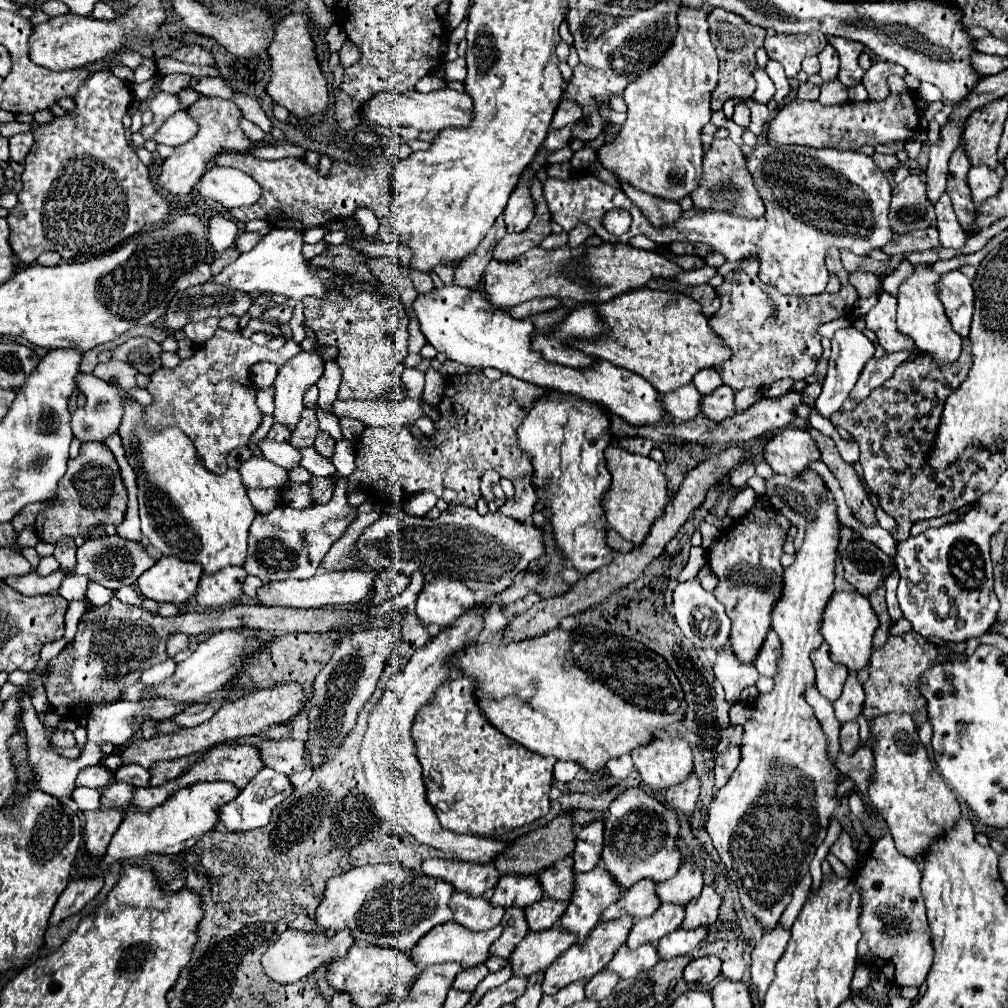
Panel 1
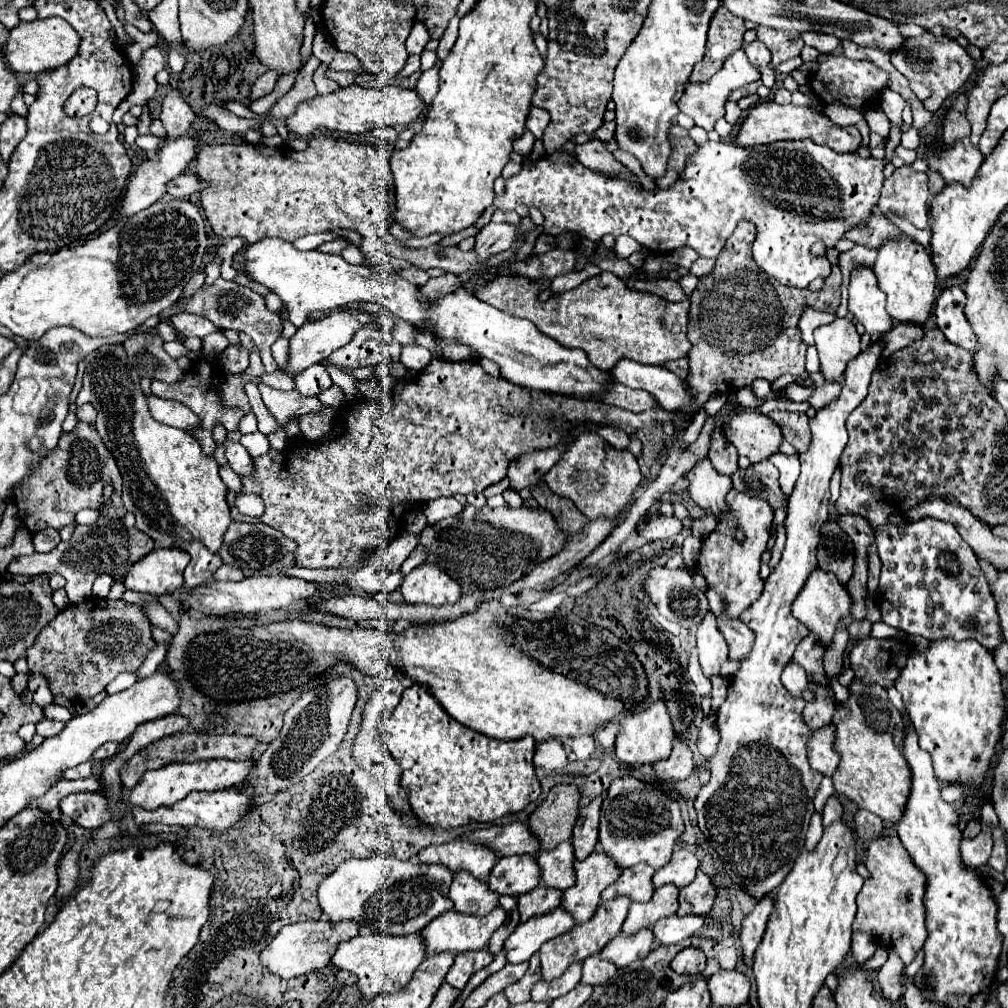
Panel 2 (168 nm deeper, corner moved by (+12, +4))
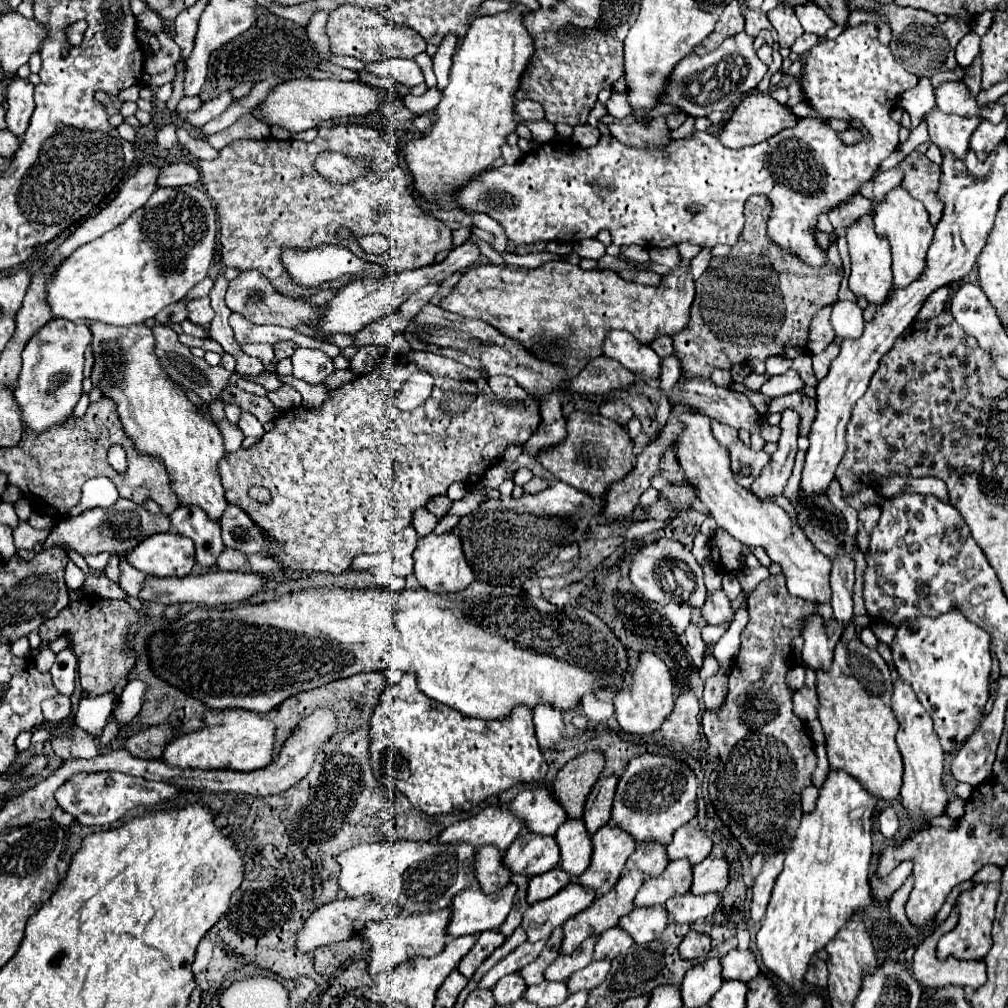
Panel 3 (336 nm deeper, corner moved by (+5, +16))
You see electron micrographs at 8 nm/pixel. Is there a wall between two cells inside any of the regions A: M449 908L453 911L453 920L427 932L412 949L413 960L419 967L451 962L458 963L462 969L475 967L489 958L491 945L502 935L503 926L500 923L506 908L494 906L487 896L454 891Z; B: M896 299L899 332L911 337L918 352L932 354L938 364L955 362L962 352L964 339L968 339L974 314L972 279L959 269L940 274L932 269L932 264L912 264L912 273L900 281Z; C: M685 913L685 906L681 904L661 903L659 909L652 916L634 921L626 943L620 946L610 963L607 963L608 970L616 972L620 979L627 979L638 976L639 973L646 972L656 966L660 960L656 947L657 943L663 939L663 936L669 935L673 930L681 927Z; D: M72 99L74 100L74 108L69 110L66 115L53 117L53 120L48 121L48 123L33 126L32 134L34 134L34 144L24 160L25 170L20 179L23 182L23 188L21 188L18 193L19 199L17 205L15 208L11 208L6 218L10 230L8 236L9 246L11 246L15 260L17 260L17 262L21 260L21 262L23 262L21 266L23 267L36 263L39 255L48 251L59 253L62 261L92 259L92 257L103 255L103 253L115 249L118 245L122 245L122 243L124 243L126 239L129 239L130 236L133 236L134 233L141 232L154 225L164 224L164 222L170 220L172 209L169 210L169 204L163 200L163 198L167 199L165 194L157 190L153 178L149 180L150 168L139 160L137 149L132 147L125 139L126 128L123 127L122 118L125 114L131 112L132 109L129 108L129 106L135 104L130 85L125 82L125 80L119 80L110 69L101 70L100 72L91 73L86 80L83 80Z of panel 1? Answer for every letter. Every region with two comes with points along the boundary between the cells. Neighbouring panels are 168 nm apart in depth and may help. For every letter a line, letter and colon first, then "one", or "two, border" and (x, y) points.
A: two, border (453, 920), (474, 931), (483, 931), (497, 924), (499, 925)
B: two, border (941, 274), (937, 287), (944, 314), (952, 328), (963, 339)
C: two, border (626, 943), (631, 948), (638, 947), (647, 942), (655, 945)
D: one

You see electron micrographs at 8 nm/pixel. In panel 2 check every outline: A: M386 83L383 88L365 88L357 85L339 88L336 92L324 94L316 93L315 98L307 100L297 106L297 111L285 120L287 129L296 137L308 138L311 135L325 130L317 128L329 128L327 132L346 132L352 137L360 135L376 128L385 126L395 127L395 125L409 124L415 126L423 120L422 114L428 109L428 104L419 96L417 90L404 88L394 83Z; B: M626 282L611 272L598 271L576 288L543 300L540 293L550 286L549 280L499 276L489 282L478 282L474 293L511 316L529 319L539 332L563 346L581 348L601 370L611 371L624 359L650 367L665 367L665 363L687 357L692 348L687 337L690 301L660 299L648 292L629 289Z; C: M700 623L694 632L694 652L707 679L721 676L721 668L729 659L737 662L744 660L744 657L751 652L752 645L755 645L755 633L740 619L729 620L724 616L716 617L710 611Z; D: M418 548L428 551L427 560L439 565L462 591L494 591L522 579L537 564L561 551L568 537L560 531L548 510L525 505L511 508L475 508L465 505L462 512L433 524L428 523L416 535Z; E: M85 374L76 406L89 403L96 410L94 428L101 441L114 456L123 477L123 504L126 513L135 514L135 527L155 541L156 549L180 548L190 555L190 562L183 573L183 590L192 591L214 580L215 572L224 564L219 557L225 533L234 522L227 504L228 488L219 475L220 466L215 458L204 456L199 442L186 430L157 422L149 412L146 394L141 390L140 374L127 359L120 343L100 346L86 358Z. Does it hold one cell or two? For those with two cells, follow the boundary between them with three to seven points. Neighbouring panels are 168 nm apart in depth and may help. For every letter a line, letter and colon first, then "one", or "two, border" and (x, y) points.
A: one
B: one
C: two, border (716, 617), (715, 625), (727, 644), (729, 658)
D: one
E: two, border (182, 548), (181, 546), (186, 541), (197, 540), (211, 552), (217, 553)

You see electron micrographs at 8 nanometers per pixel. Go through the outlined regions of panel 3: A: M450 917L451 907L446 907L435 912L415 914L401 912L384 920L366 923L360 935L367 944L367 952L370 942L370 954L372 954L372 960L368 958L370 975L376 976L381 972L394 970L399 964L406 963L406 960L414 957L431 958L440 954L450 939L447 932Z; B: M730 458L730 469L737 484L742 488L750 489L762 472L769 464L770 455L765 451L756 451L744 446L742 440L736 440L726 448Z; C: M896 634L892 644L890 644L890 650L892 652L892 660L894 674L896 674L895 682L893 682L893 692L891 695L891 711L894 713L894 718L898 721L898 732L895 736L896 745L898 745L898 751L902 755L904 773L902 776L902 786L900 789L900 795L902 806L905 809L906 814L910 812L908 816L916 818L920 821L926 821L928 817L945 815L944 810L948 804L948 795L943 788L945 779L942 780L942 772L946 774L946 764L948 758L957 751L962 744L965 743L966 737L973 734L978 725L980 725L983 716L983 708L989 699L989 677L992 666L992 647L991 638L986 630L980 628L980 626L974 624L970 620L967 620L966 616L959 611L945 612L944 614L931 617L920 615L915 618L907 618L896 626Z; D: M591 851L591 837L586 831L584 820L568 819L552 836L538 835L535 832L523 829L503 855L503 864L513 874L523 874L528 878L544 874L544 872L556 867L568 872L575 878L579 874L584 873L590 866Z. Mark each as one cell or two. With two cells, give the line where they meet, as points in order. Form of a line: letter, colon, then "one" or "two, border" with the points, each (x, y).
A: one
B: one
C: two, border (896, 677), (903, 679), (913, 689), (919, 703), (932, 720), (933, 730), (948, 757)
D: two, border (555, 835), (554, 838), (559, 848), (558, 866)

